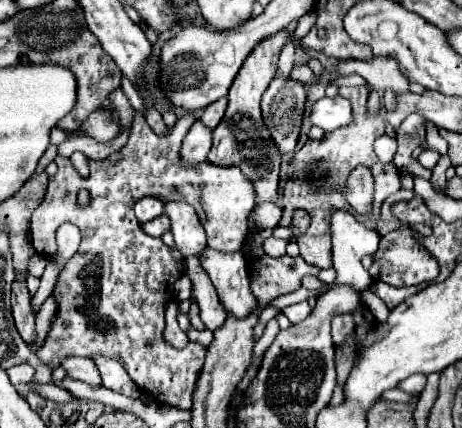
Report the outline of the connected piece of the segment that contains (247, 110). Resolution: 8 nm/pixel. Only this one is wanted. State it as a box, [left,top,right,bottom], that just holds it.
[208,31,288,205]

